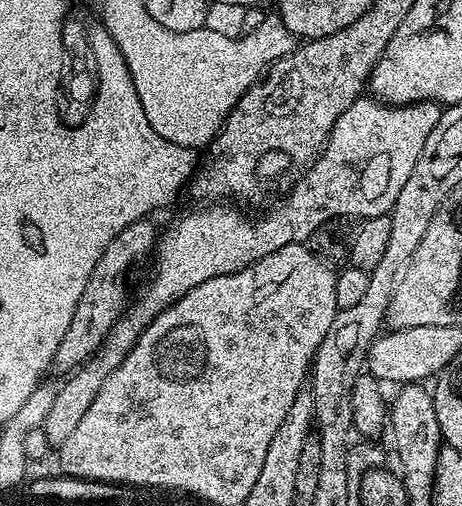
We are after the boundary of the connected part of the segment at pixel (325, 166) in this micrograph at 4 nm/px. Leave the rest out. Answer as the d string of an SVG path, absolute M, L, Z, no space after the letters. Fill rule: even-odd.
M361 96L356 99L356 103L348 108L346 112L342 112L342 116L338 118L334 124L334 128L330 132L328 143L324 146L324 151L321 152L320 157L317 158L307 170L303 171L303 173L295 179L294 185L291 187L293 190L289 192L288 199L286 199L285 202L278 203L269 214L264 214L261 218L251 218L250 215L243 214L243 212L240 211L243 209L237 208L232 204L204 204L201 205L201 210L186 211L185 214L165 232L165 234L163 231L163 233L159 235L158 241L154 247L154 255L156 254L156 271L153 272L152 279L148 282L148 287L146 287L137 298L135 295L135 297L127 303L124 313L121 314L119 320L114 324L114 328L110 328L106 340L96 349L96 353L93 354L83 366L71 371L71 373L63 379L63 382L65 381L64 384L62 382L59 385L56 395L54 396L54 405L50 408L50 413L46 416L46 420L42 427L45 432L46 440L49 442L50 446L52 448L59 448L66 440L66 436L70 436L70 432L74 432L74 428L78 428L78 423L81 422L82 416L86 416L86 408L90 408L90 404L94 404L94 396L98 396L102 384L106 384L106 376L110 376L110 372L114 372L114 368L118 368L118 364L122 364L122 360L126 360L126 356L132 351L134 344L140 339L144 329L146 329L147 326L149 326L151 322L162 313L162 311L172 306L173 302L177 302L182 296L186 296L186 292L198 288L198 284L206 284L206 280L210 280L214 276L226 276L227 274L238 272L242 268L246 268L250 264L254 264L258 260L270 256L270 252L278 252L278 248L286 248L295 242L301 244L307 243L321 226L331 223L333 220L340 220L336 218L356 218L355 220L363 220L366 218L373 218L374 216L388 214L394 203L398 200L398 192L402 192L406 180L410 180L410 172L414 172L414 164L418 164L418 156L422 156L422 144L426 144L426 136L430 136L430 132L434 132L434 128L438 124L441 113L442 106L441 103L438 102L413 102L410 106L389 106L387 102L379 101L375 97Z

